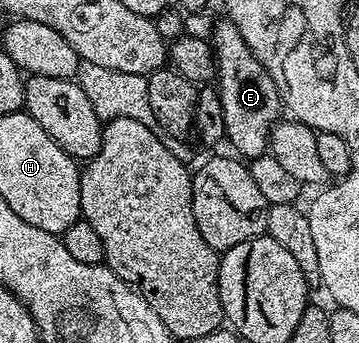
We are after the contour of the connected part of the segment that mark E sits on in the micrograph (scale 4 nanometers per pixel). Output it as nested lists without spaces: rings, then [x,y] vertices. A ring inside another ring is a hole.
[[[221,20],[215,23],[210,43],[215,54],[216,74],[214,85],[220,91],[224,113],[224,138],[233,146],[241,159],[261,158],[268,150],[268,136],[272,127],[282,118],[280,93],[270,72],[254,56],[242,40],[242,32],[234,23]]]

